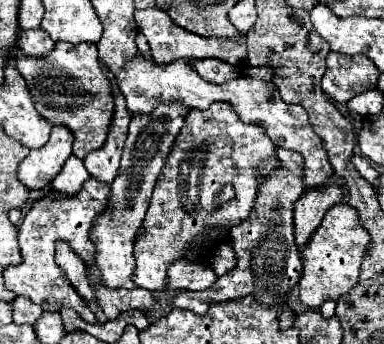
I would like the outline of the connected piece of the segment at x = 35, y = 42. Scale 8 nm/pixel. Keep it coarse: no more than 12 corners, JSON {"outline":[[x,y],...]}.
{"outline":[[41,28],[21,32],[19,50],[33,58],[53,52]]}

